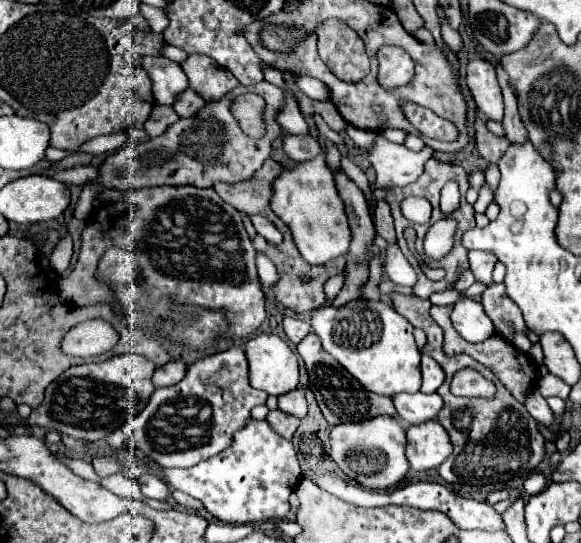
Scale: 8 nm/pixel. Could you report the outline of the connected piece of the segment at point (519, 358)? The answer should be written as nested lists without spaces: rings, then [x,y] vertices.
[[[444,305],[444,307],[432,307],[430,315],[432,319],[444,329],[444,353],[448,357],[456,357],[456,355],[470,355],[472,359],[476,359],[478,363],[482,363],[484,367],[488,367],[510,391],[512,395],[524,403],[526,395],[530,389],[534,389],[534,385],[538,383],[538,365],[522,351],[518,351],[510,341],[506,341],[500,335],[494,335],[482,343],[466,343],[466,339],[462,339],[458,335],[458,331],[454,331],[452,321],[450,321],[450,313],[452,313],[452,305]]]

